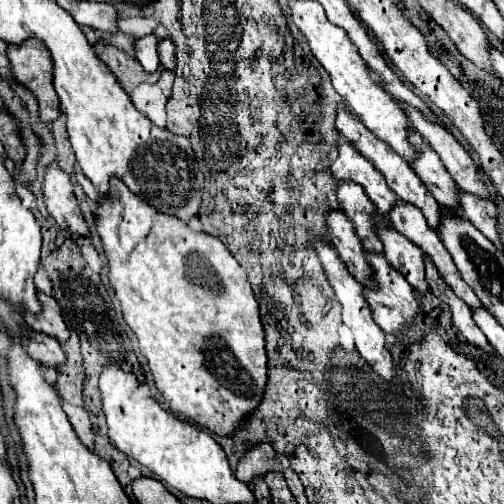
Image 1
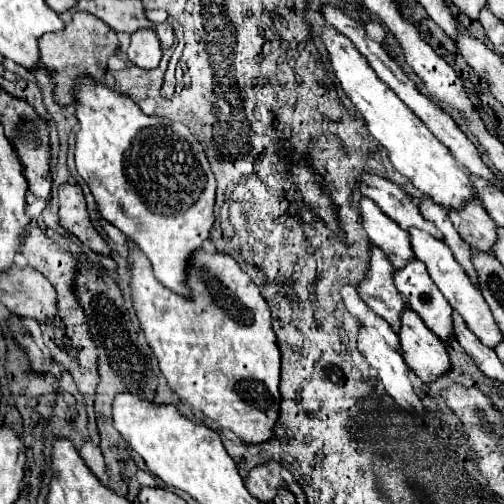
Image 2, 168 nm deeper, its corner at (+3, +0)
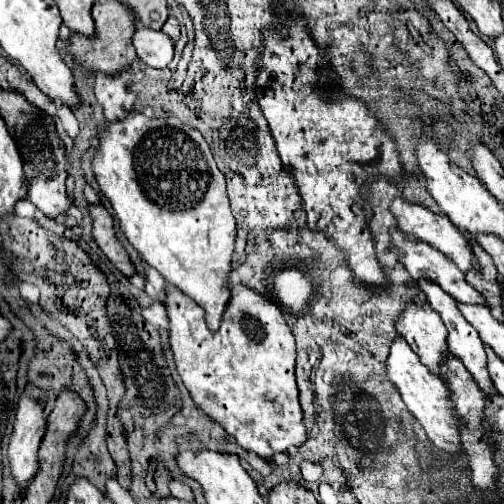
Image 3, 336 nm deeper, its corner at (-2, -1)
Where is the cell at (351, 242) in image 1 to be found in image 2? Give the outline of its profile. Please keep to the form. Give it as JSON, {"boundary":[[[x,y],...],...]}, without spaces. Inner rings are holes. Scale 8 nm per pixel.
{"boundary":[[[370,245],[370,265],[366,275],[356,283],[356,291],[374,313],[384,317],[394,329],[400,329],[398,315],[404,299],[392,285],[392,269],[394,267],[382,251],[376,249],[376,245]]]}

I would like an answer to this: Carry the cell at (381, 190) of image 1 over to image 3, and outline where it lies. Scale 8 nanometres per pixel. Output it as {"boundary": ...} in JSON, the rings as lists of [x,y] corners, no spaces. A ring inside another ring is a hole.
{"boundary":[[[395,198],[395,200],[391,202],[391,212],[397,216],[401,230],[405,230],[407,234],[411,234],[411,236],[417,238],[417,240],[427,242],[427,244],[433,246],[435,250],[443,252],[449,260],[453,260],[453,262],[457,264],[457,268],[459,268],[461,272],[469,272],[469,270],[475,270],[475,268],[477,268],[475,254],[473,254],[473,248],[471,248],[469,240],[449,222],[449,218],[445,218],[445,214],[433,214],[431,210],[427,210],[427,208],[419,206],[419,204],[405,202],[403,198]]]}

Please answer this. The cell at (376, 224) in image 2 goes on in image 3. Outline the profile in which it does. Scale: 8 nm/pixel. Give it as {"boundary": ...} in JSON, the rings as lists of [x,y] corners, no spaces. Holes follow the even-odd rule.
{"boundary":[[[393,230],[393,232],[391,232],[391,238],[393,238],[393,244],[403,250],[401,262],[405,264],[407,272],[409,272],[415,280],[429,280],[429,282],[441,286],[441,288],[443,288],[449,296],[453,296],[457,302],[483,304],[483,306],[487,306],[487,300],[481,296],[481,292],[477,292],[477,290],[465,280],[465,274],[463,274],[449,258],[445,258],[439,250],[433,250],[431,246],[427,246],[427,242],[415,240],[415,238],[411,238],[409,234],[399,232],[399,230]]]}

